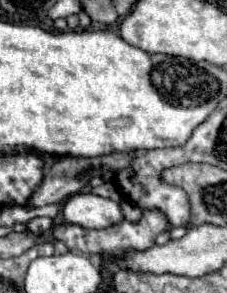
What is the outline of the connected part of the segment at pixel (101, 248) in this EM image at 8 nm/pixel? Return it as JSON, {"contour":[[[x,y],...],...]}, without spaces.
{"contour":[[[143,212],[143,218],[139,220],[139,224],[131,224],[131,222],[123,220],[117,226],[109,226],[109,228],[103,228],[103,230],[87,230],[87,228],[73,226],[73,224],[61,224],[61,226],[53,228],[53,234],[71,252],[75,252],[75,254],[79,254],[79,252],[81,254],[97,254],[97,256],[103,258],[103,264],[107,264],[107,260],[113,254],[117,254],[117,250],[127,250],[127,248],[145,250],[145,248],[153,246],[157,234],[163,232],[163,230],[169,230],[169,224],[165,222],[165,216],[161,212]]]}

